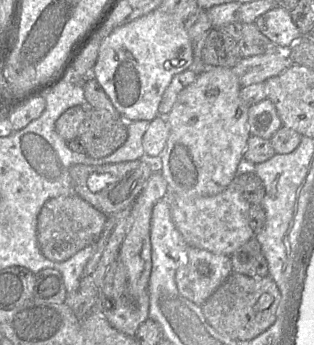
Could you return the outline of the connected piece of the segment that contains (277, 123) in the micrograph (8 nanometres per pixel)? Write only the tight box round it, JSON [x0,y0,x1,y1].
[248,98,282,139]

